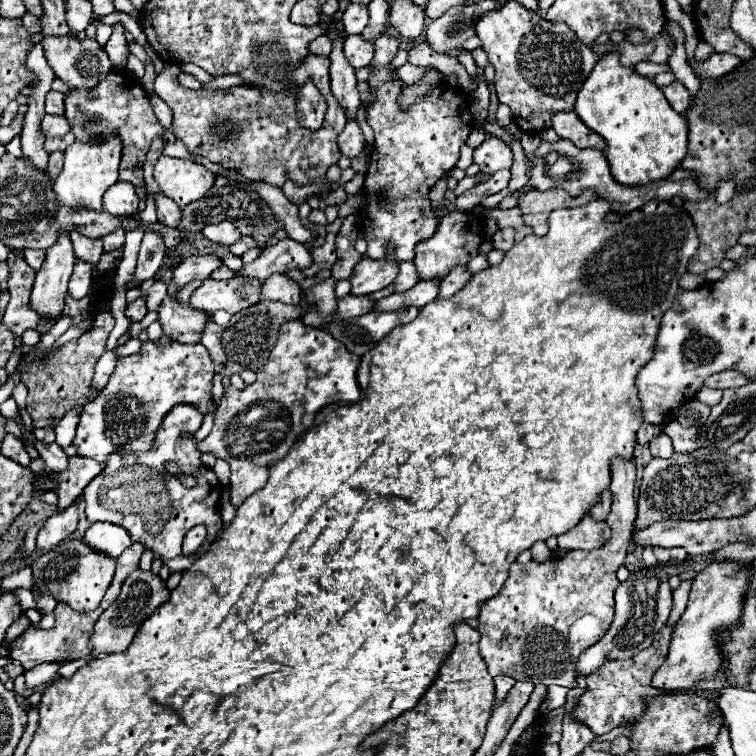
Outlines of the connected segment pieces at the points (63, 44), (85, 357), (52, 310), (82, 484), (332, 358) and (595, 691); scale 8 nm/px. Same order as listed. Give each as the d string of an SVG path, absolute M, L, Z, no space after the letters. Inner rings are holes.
M69 35L67 39L43 37L41 43L43 43L45 57L47 57L47 63L51 65L53 73L57 75L57 79L61 79L65 85L69 85L69 89L91 89L97 83L101 83L111 71L111 61L109 61L105 49L95 39L79 41L77 37Z
M103 311L95 317L89 331L85 331L79 339L69 341L63 347L59 347L59 351L55 353L55 357L49 363L35 361L23 369L21 381L29 389L27 411L29 411L35 427L55 427L65 417L65 413L69 413L71 409L77 409L77 407L85 407L89 401L93 401L97 397L97 391L93 391L93 387L91 387L93 369L95 369L97 359L105 351L105 341L109 337L113 325L115 325L113 315L109 311Z
M59 235L57 243L47 249L45 263L41 271L37 271L33 293L31 293L31 309L49 319L57 319L63 313L65 297L67 297L67 281L73 273L75 253L71 247L69 235Z
M73 455L69 459L69 469L63 473L45 471L39 475L39 489L41 491L55 491L58 495L56 512L61 512L69 507L83 489L103 471L105 463L99 463L91 457Z
M297 319L283 323L269 361L255 373L257 379L253 385L241 391L231 383L225 387L215 409L213 429L203 441L197 441L197 449L229 463L233 507L239 507L267 483L269 465L287 455L293 441L313 425L319 409L331 403L353 403L359 399L359 363L361 357L347 351L331 333L307 327Z
M665 625L655 635L653 645L647 647L645 651L641 651L639 655L635 655L631 659L609 659L593 675L587 675L585 677L587 693L581 697L573 717L577 721L585 723L597 735L603 735L603 733L611 731L613 727L621 725L623 721L637 723L639 717L647 711L647 701L645 699L663 693L661 689L651 687L651 679L653 679L655 671L659 669L659 665L663 663L663 659L667 658L671 633L673 633L673 627Z

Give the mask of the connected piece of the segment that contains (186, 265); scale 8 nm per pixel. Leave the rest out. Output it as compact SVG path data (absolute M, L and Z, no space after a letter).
M193 255L187 257L179 267L173 269L171 285L183 287L195 279L207 279L215 269L219 269L223 263L221 259L215 259L215 255Z

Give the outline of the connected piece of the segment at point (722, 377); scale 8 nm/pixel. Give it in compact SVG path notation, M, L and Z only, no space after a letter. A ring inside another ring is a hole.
M723 371L723 373L715 373L711 377L705 379L705 387L713 387L713 389L729 389L729 387L743 387L751 383L751 379L747 379L743 373L739 371Z

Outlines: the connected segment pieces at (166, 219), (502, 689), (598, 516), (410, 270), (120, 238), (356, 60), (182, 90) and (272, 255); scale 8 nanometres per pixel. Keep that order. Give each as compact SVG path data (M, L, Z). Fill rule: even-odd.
M155 193L155 205L157 205L157 219L167 225L167 227L175 227L181 215L181 209L163 193Z
M507 675L495 679L495 707L499 707L499 705L505 701L507 693L511 691L513 685L515 685L515 679L511 679L511 677L507 677Z
M603 491L601 493L601 501L593 507L593 511L589 515L595 521L605 521L607 519L607 513L609 513L609 507L611 507L611 493L609 491Z
M399 263L399 273L397 273L395 281L393 281L395 291L401 293L401 291L409 289L411 285L415 285L417 281L419 281L419 277L415 275L415 265L413 263Z
M123 229L113 231L113 233L109 233L109 235L103 237L103 251L105 253L121 251L123 249L123 243L125 243L125 231Z
M348 35L344 41L344 53L353 69L367 67L373 59L373 43L365 41L361 35Z
M307 55L291 73L289 87L283 91L269 91L267 87L237 85L231 89L187 89L177 81L179 65L165 63L163 71L157 73L155 93L173 111L173 131L185 143L191 153L207 157L211 163L223 169L235 169L245 179L267 181L281 187L287 179L305 185L311 179L323 177L331 165L339 161L337 135L345 127L345 111L331 93L329 83L329 57ZM313 81L323 91L327 101L327 113L323 127L317 131L303 129L297 121L297 91L303 83Z
M283 239L275 245L269 245L263 249L263 253L249 265L243 265L241 275L257 277L259 281L265 281L273 273L283 273L287 269L305 269L313 263L311 251L299 241Z

